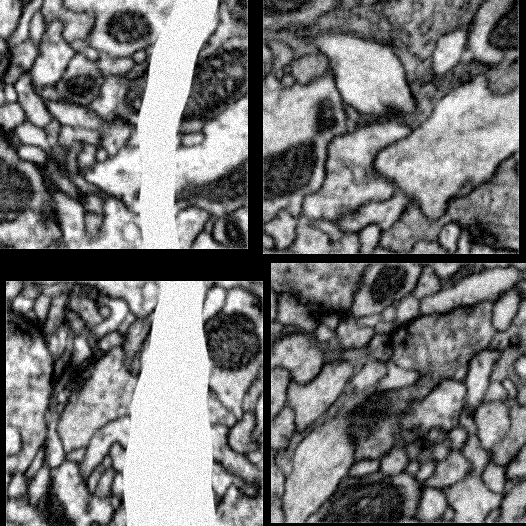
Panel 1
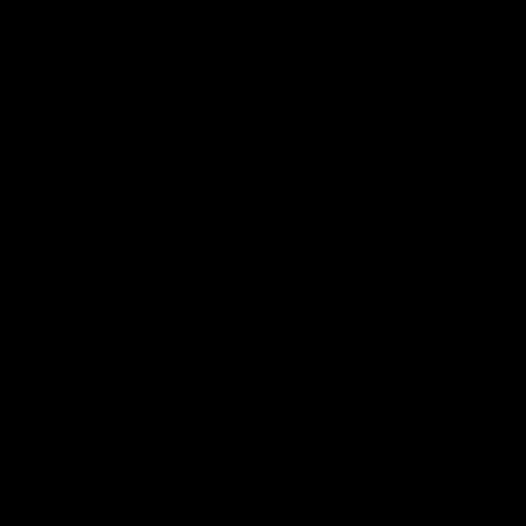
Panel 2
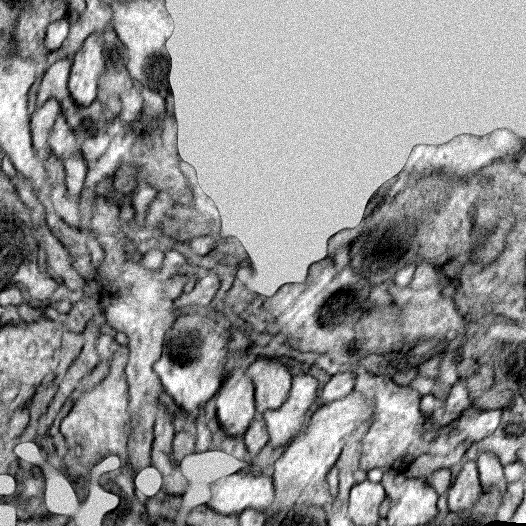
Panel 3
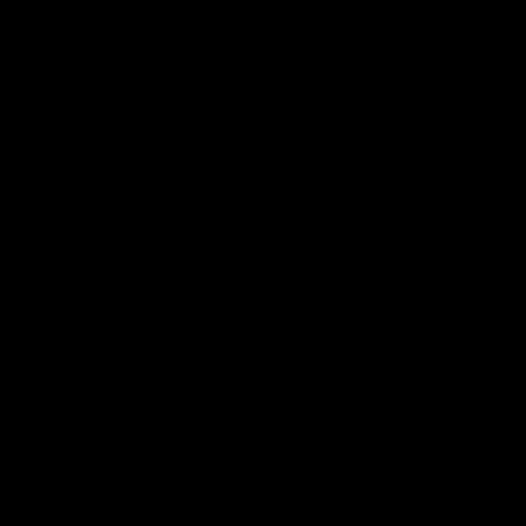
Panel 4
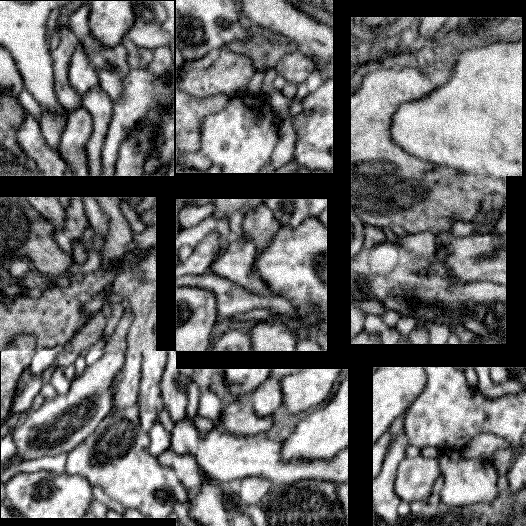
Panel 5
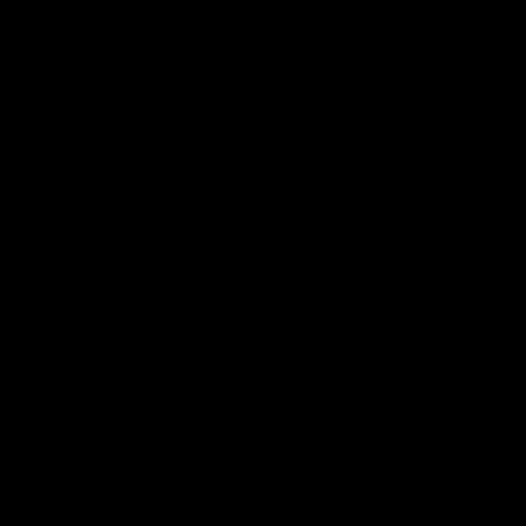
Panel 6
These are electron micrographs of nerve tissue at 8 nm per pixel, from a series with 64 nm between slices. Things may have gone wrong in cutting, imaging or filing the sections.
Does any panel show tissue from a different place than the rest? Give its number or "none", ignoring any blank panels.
none

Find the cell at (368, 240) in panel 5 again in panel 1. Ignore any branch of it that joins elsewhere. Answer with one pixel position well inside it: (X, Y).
(428, 284)

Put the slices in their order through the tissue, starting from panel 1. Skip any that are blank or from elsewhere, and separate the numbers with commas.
1, 3, 5

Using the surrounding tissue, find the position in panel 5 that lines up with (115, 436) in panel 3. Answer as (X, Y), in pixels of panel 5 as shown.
(132, 364)

